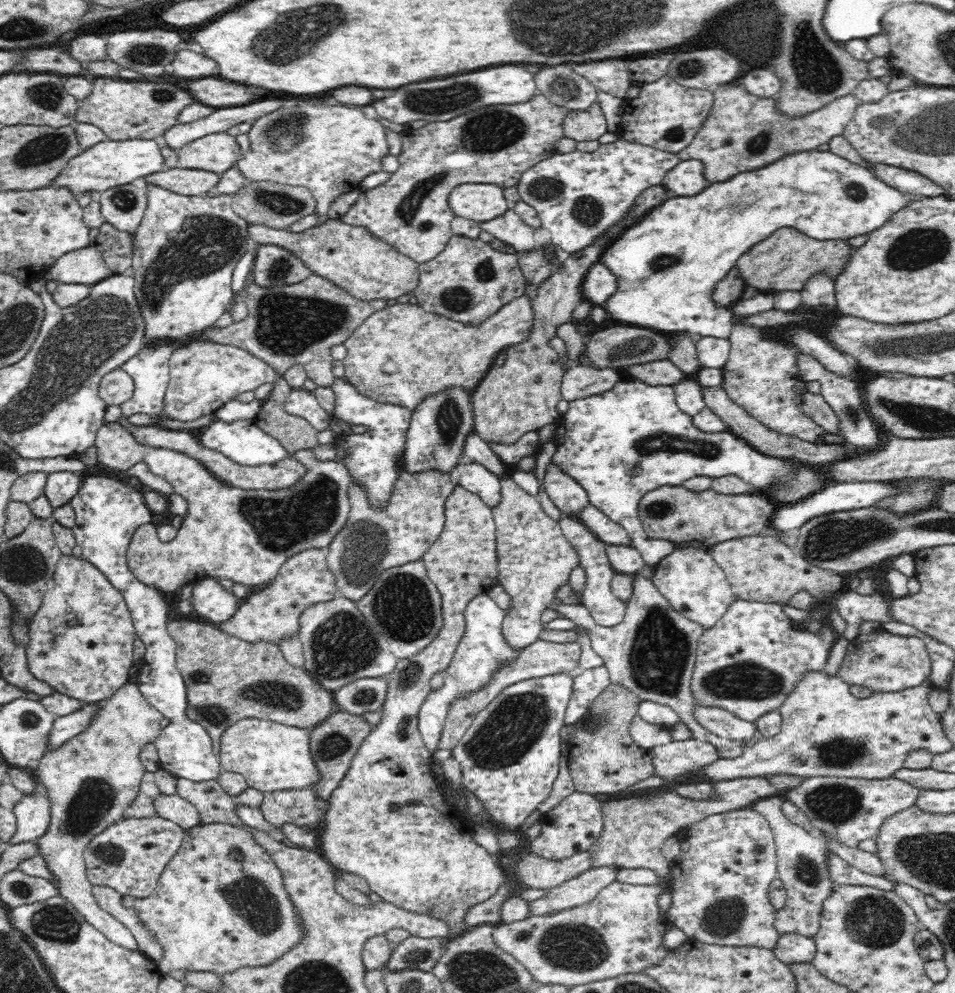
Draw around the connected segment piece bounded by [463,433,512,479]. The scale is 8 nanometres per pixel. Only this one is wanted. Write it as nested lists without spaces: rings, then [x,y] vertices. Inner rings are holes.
[[[475,433],[470,434],[466,439],[464,453],[473,463],[485,466],[490,472],[498,478],[511,478],[511,465],[502,460],[486,441],[483,441]]]

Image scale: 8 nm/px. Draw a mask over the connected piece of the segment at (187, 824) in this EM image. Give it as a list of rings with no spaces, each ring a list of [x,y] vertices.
[[[178,794],[160,795],[155,800],[155,807],[160,817],[175,822],[185,830],[202,824],[198,809]]]

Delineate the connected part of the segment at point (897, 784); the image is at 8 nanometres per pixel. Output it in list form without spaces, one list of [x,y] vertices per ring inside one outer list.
[[[808,777],[801,785],[787,790],[786,796],[806,813],[815,832],[858,849],[861,842],[875,838],[887,818],[914,805],[919,791],[911,784],[892,777],[872,780]]]

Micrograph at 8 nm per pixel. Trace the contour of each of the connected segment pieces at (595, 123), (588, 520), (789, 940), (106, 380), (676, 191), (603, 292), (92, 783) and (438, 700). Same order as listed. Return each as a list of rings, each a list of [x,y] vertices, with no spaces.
[[[598,102],[590,104],[586,110],[572,110],[563,122],[565,136],[577,142],[597,139],[606,134],[605,114]]]
[[[594,505],[583,508],[576,517],[606,545],[634,547],[630,535],[617,522],[600,513]]]
[[[779,934],[778,942],[772,952],[785,965],[794,963],[811,963],[816,956],[817,948],[813,938],[800,934]]]
[[[121,367],[106,373],[99,384],[99,396],[107,406],[124,404],[132,398],[134,392],[134,379]]]
[[[687,159],[666,173],[666,178],[661,184],[673,196],[695,196],[712,183],[706,179],[706,167],[702,161]]]
[[[600,262],[590,267],[582,281],[583,300],[592,303],[592,306],[604,304],[616,290],[616,277]]]
[[[126,682],[105,704],[102,712],[85,731],[46,753],[32,773],[44,786],[51,806],[48,830],[36,843],[39,854],[46,859],[53,876],[59,882],[58,894],[71,902],[108,940],[142,953],[130,929],[96,902],[93,885],[87,875],[84,850],[94,836],[122,819],[122,812],[136,798],[147,773],[138,757],[140,750],[160,734],[165,718],[144,699],[134,682]]]
[[[487,594],[474,597],[464,613],[466,629],[457,645],[451,664],[444,670],[446,678],[443,680],[443,685],[428,694],[417,716],[420,734],[430,752],[434,752],[438,748],[445,718],[454,702],[462,700],[474,692],[480,692],[482,687],[491,683],[494,674],[518,663],[524,652],[524,649],[512,647],[508,643],[508,639],[502,631],[505,610],[502,610],[502,607],[498,606],[497,602]]]

